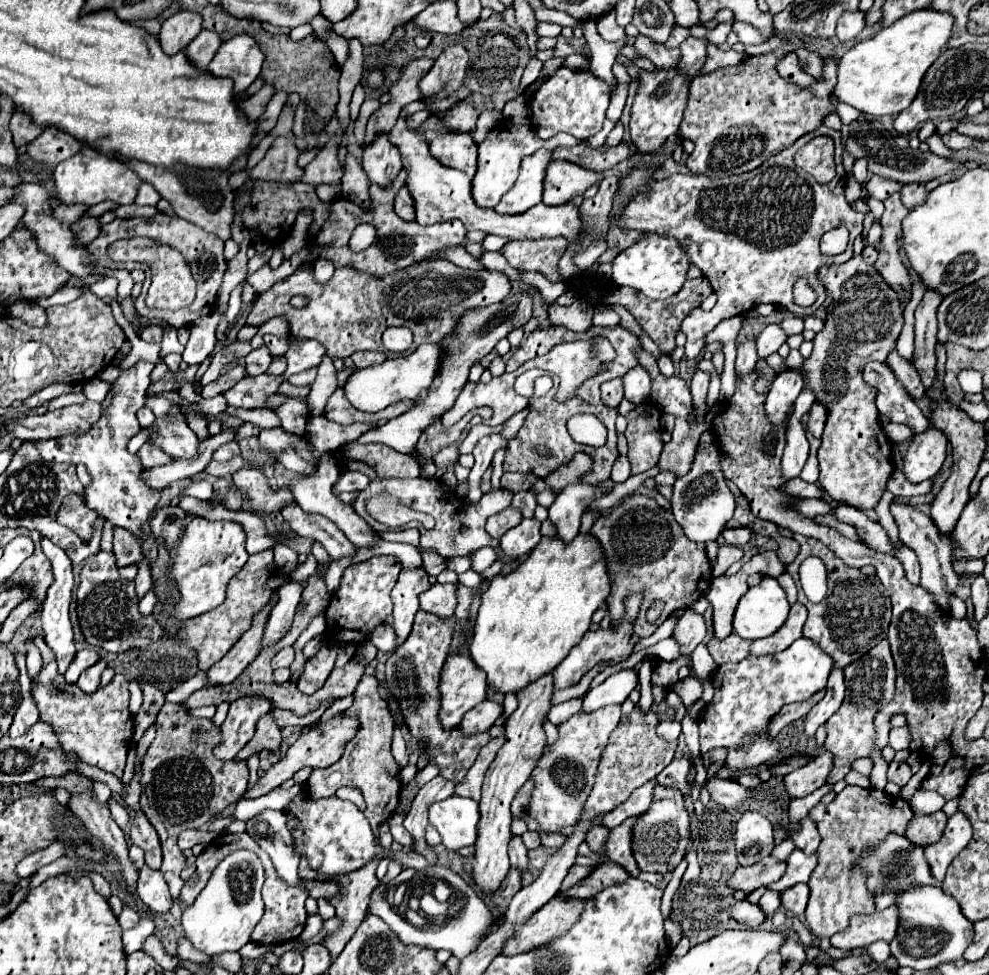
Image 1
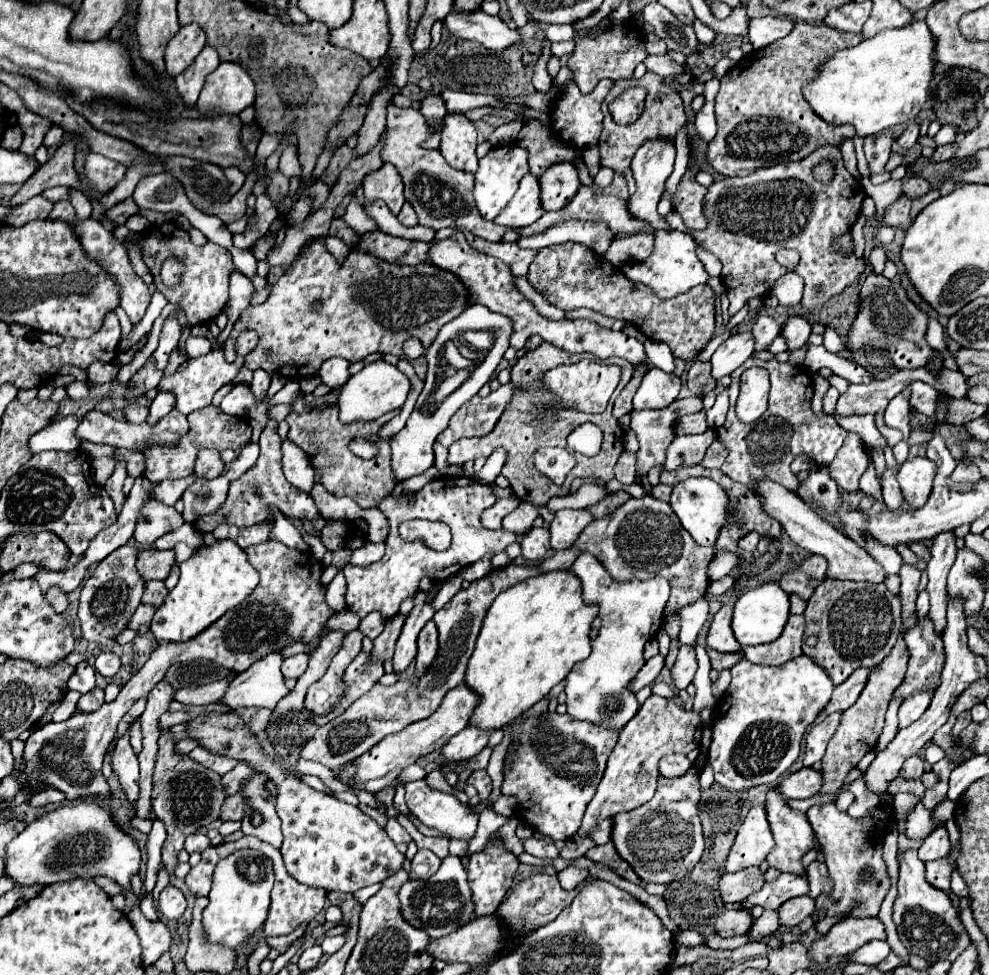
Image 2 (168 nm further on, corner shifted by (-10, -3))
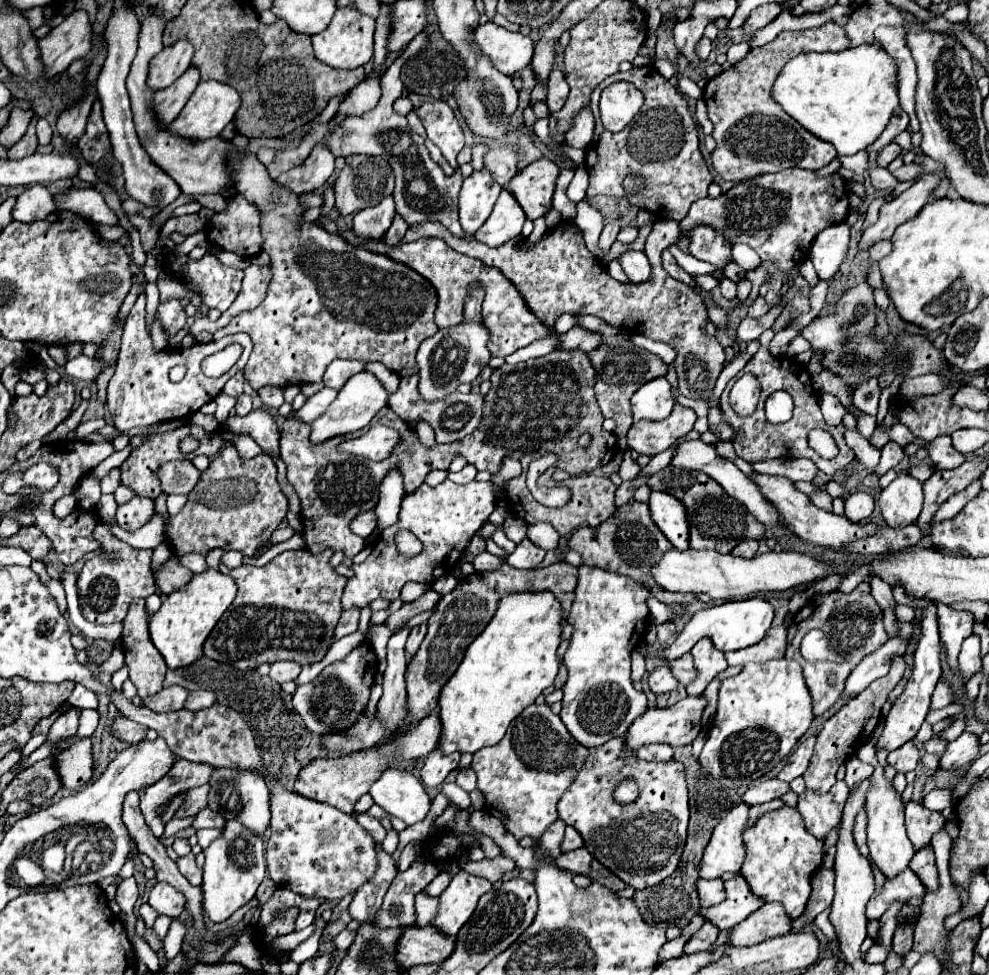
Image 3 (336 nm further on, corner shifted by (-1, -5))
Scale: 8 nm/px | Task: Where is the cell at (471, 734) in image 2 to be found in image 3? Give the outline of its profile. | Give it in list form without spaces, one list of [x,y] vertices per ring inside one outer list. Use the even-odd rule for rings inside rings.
[[[433,749],[427,759],[425,765],[421,769],[421,781],[425,783],[425,787],[439,787],[445,777],[457,767],[459,763],[459,753],[451,753],[451,755],[441,755],[439,749]]]

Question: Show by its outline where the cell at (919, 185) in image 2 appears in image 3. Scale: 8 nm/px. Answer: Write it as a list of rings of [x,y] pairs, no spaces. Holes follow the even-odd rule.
[[[881,167],[871,169],[869,179],[871,179],[871,185],[875,189],[883,189],[883,191],[891,191],[891,189],[895,189],[899,185],[899,181],[887,169],[881,169]]]

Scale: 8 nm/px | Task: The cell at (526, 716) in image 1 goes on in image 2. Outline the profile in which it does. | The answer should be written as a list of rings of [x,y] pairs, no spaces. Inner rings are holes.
[[[500,837],[488,839],[488,843],[484,845],[482,851],[470,855],[468,883],[470,883],[474,905],[476,905],[476,917],[496,913],[496,905],[500,905],[504,895],[512,887],[512,881],[514,881],[514,875],[518,871],[518,865],[520,865],[518,857],[512,851],[506,849],[506,845],[504,845],[504,841]]]

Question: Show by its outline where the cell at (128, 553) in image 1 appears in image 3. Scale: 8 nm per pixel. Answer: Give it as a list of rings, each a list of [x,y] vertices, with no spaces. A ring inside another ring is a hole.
[[[171,559],[155,573],[155,581],[157,581],[157,587],[161,589],[161,593],[169,595],[177,589],[183,589],[191,581],[191,575],[193,573],[187,567],[183,567],[179,561]]]

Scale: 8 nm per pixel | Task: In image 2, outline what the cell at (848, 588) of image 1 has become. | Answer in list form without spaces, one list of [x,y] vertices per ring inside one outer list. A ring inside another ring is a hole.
[[[826,577],[816,585],[804,611],[808,621],[804,639],[814,635],[818,643],[810,647],[804,641],[802,651],[828,671],[834,685],[840,685],[858,667],[874,667],[890,653],[900,635],[900,613],[900,599],[884,583],[856,583]]]

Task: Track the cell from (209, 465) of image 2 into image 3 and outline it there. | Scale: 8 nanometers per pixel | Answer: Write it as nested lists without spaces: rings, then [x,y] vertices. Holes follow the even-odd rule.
[[[171,461],[159,467],[161,493],[165,495],[187,495],[199,481],[199,471],[191,465],[191,461]]]

